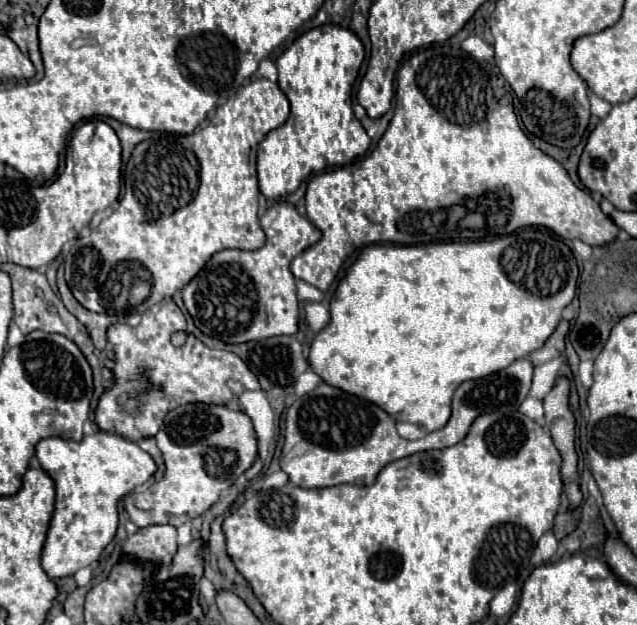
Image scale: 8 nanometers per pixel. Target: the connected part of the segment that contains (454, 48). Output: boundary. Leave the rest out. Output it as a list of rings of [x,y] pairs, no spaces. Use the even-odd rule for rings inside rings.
[[[441,42],[411,54],[397,72],[395,116],[377,148],[351,164],[313,176],[307,184],[307,218],[323,236],[291,262],[293,276],[319,290],[327,290],[343,260],[353,250],[375,242],[429,244],[483,240],[489,234],[503,236],[523,226],[545,226],[561,238],[579,238],[589,246],[603,246],[615,240],[619,228],[601,212],[591,194],[577,188],[567,170],[555,158],[535,148],[519,128],[511,92],[499,82],[499,76],[499,68],[493,62],[477,62],[459,44]],[[471,212],[481,214],[483,220],[477,218],[461,226],[461,220]]]

